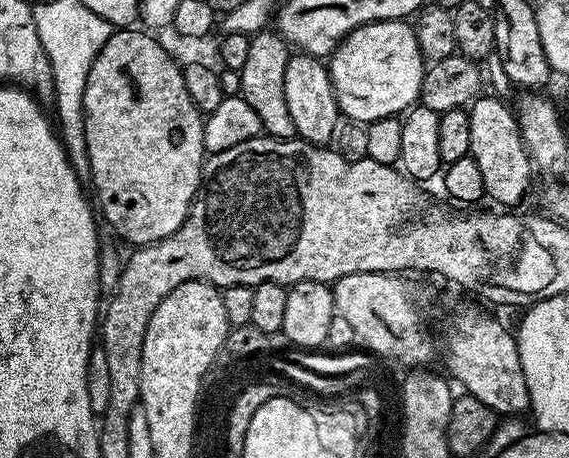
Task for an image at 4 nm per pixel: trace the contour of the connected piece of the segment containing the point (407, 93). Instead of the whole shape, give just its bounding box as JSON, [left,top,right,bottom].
[328,19,427,125]

